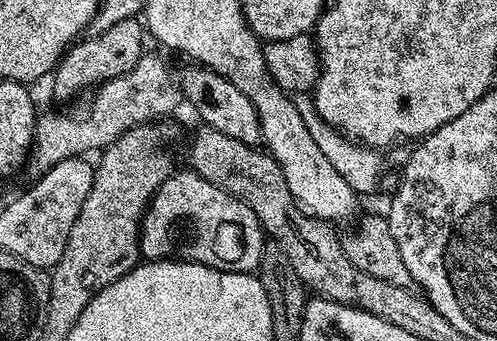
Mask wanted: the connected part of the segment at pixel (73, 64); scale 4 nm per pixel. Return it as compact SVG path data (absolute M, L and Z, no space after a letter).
M127 18L126 21L118 21L116 25L110 26L98 35L75 42L61 56L52 74L50 82L53 95L64 103L83 94L82 91L86 88L95 88L108 79L129 72L144 54L144 39L146 40L146 35L143 24L137 18Z

